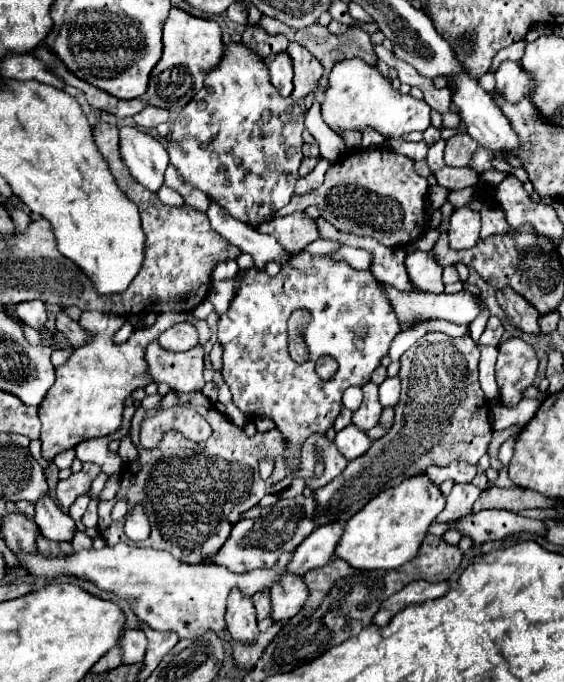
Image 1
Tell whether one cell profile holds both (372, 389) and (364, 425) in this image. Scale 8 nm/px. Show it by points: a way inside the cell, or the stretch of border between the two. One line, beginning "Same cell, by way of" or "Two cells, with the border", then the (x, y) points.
Same cell, by way of (369, 422)

